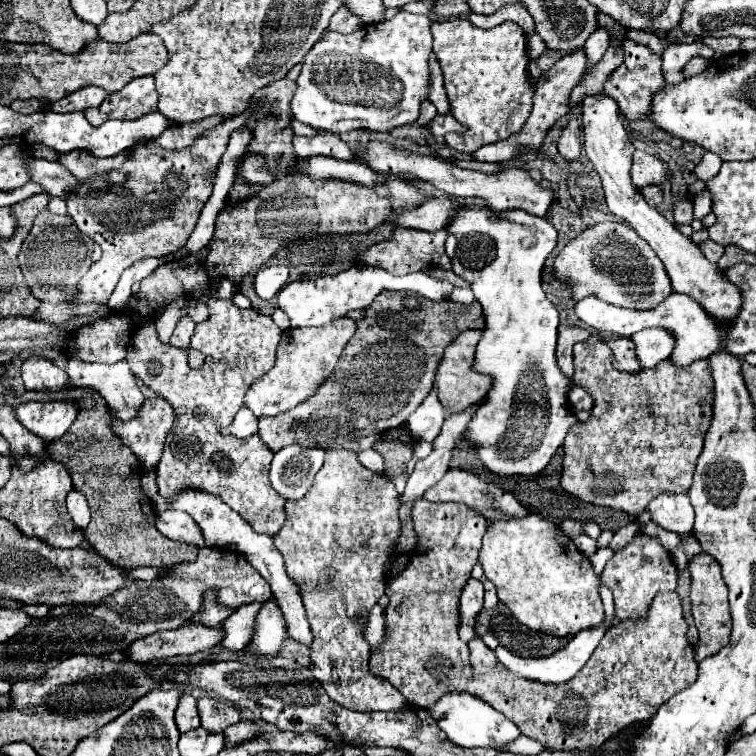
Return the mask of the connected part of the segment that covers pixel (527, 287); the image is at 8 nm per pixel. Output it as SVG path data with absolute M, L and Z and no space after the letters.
M460 208L452 218L446 240L446 252L460 276L482 304L486 326L476 346L474 372L492 378L492 386L480 404L478 412L468 422L462 440L476 448L486 470L500 476L540 476L572 424L578 424L576 414L568 406L568 392L572 380L556 368L556 338L558 338L558 310L542 290L542 266L548 254L556 248L558 232L544 218L532 216L524 210L508 212L478 212Z

